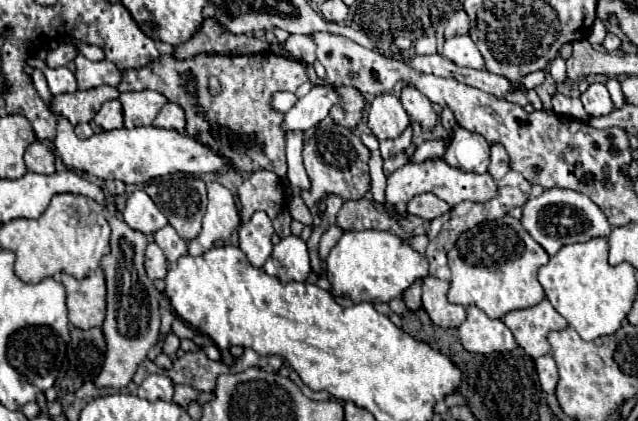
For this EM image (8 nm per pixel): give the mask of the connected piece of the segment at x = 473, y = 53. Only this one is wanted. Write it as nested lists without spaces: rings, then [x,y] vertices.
[[[469,35],[445,39],[445,47],[443,47],[443,53],[441,53],[441,55],[447,57],[449,61],[457,63],[459,67],[483,69],[483,65],[485,65],[479,49],[475,47],[475,43],[471,41]]]

